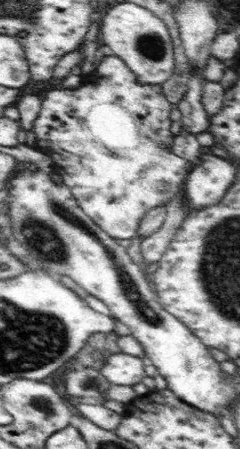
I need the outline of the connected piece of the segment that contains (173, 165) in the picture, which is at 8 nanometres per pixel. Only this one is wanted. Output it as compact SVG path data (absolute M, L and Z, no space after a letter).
M114 55L104 56L93 73L86 74L81 85L73 91L50 90L41 100L41 110L38 117L34 120L31 131L36 133L38 141L36 147L45 154L49 154L53 159L55 171L62 177L63 184L71 189L71 194L77 199L79 206L96 222L110 237L116 239L132 239L138 231L138 225L141 219L146 215L147 211L153 207L161 206L167 203L177 194L180 185L187 179L189 171L189 163L174 155L171 151L171 145L174 141L174 135L170 132L170 111L172 104L166 100L166 96L162 94L161 85L141 84L130 68Z

